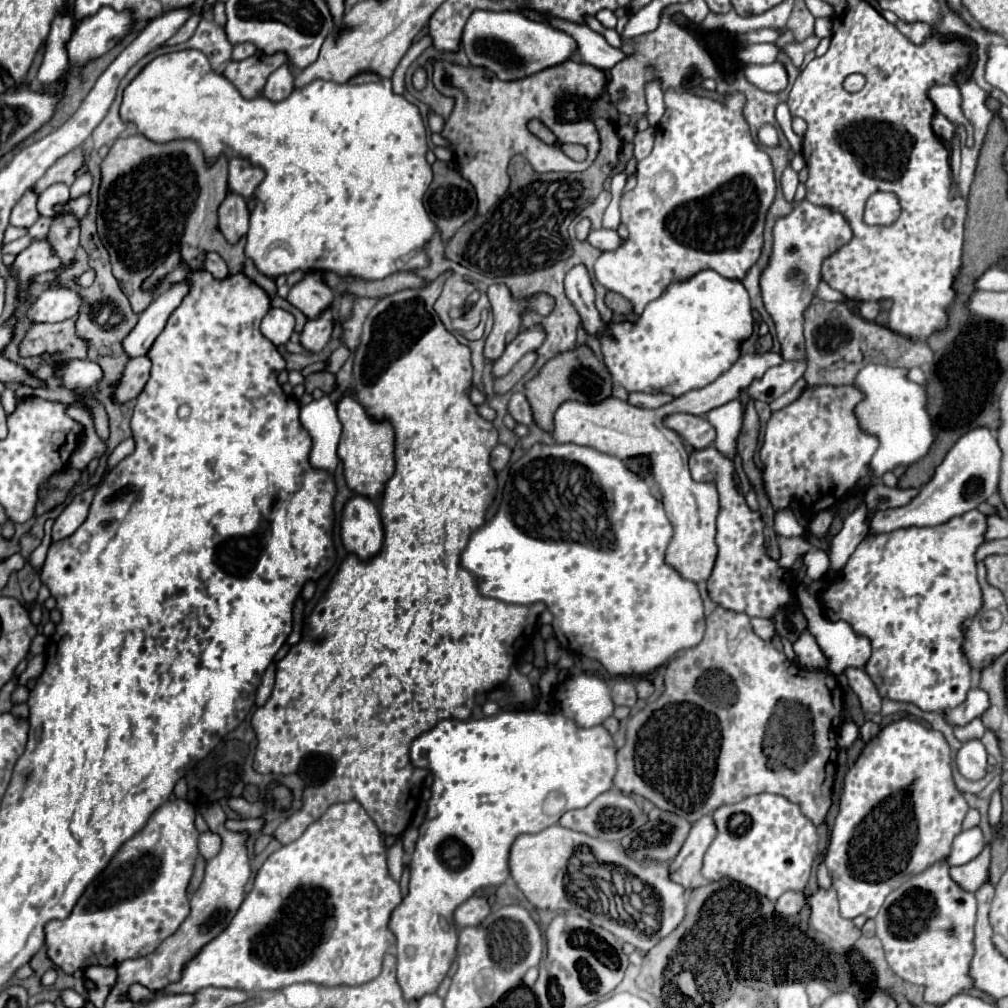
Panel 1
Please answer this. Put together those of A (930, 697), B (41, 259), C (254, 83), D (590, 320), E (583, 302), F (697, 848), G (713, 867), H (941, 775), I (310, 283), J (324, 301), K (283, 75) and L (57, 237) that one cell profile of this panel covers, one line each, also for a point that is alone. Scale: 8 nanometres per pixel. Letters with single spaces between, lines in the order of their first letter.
A
B
C
D E
F
G
H
I J
K
L

